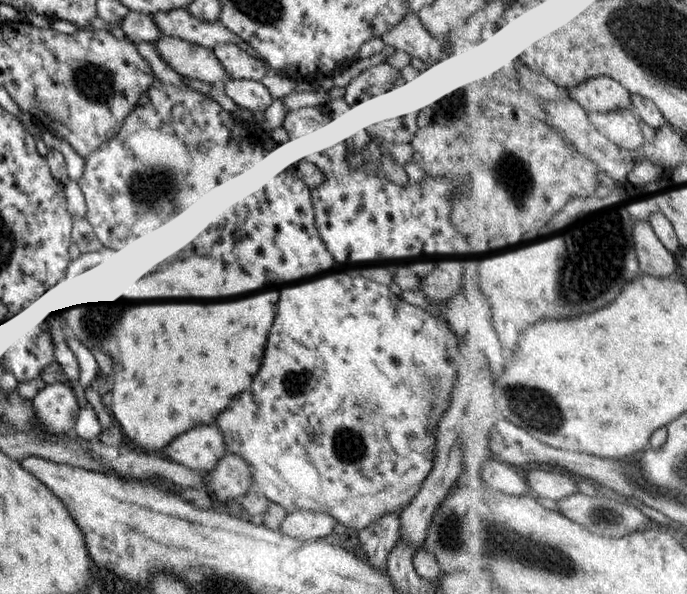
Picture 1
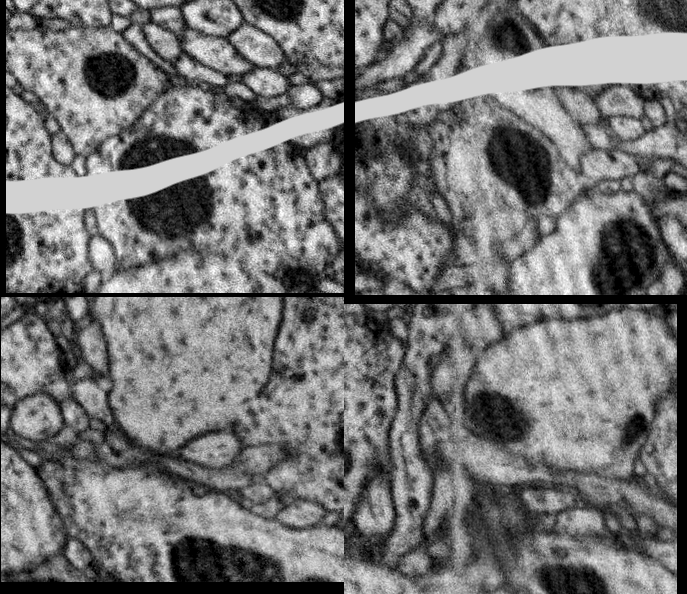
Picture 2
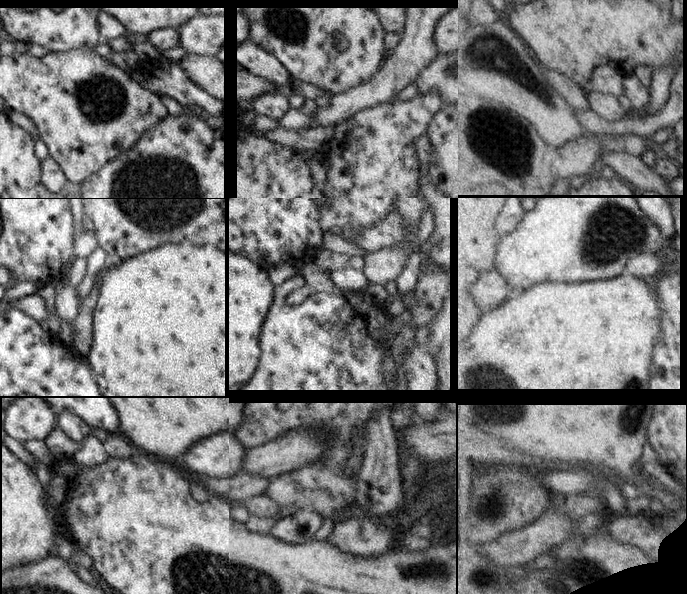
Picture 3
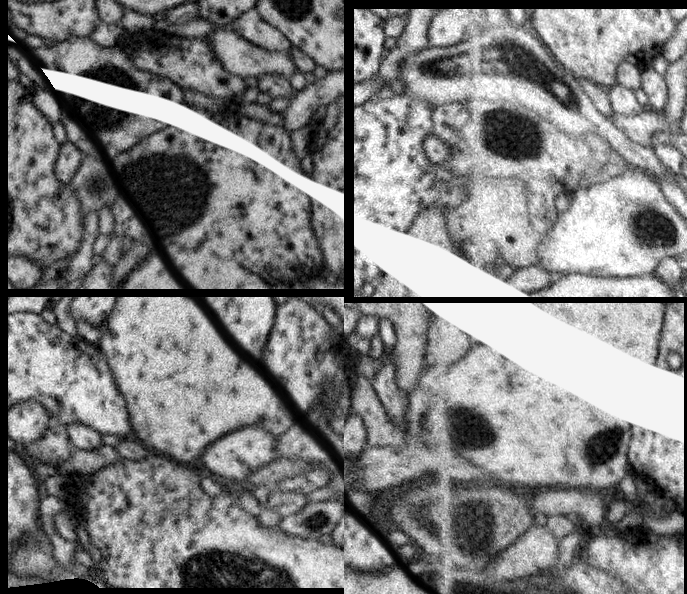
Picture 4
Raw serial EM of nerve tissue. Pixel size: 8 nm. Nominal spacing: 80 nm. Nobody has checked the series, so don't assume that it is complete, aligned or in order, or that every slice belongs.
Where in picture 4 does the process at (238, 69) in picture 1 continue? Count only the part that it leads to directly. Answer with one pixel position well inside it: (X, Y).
(248, 25)

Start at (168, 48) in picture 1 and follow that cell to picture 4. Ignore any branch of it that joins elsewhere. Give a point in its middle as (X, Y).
(237, 57)

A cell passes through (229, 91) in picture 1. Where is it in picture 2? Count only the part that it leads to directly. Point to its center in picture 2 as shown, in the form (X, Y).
(266, 83)

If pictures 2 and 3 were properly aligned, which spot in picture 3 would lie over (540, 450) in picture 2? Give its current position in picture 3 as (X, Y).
(544, 433)

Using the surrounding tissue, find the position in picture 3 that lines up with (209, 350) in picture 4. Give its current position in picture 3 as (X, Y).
(188, 360)

